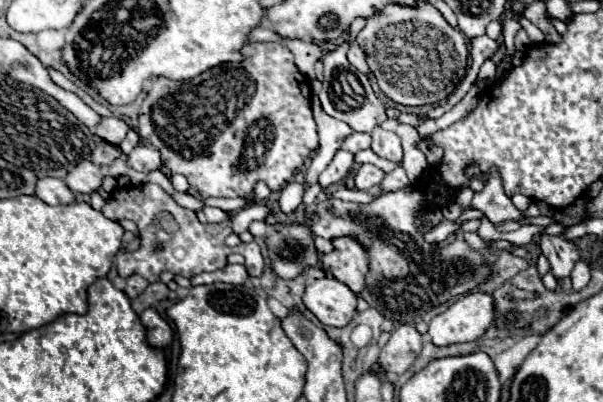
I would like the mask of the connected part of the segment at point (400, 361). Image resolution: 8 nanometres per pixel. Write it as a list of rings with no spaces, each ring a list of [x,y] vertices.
[[[399,325],[393,333],[383,351],[379,353],[379,363],[387,373],[401,375],[411,367],[421,351],[421,335],[413,325]]]

